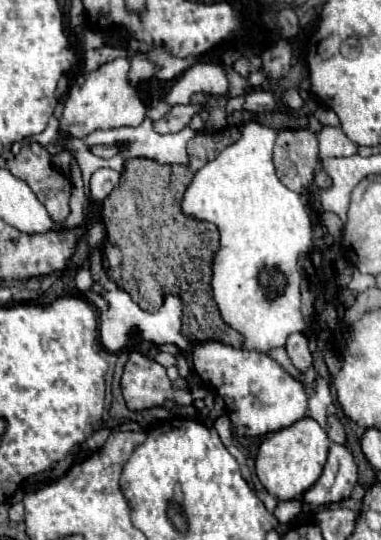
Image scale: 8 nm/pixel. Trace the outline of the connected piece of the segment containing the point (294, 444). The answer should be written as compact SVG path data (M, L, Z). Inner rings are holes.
M304 417L290 427L268 433L258 447L256 455L256 475L264 489L278 501L290 501L302 497L318 481L328 455L330 439L326 431L312 419Z

